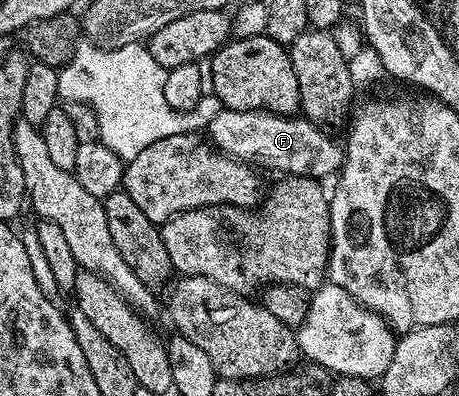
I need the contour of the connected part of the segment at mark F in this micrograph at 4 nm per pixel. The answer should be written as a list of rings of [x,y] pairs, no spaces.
[[[222,108],[207,127],[208,140],[238,161],[262,161],[273,169],[282,169],[282,174],[314,179],[332,178],[343,165],[342,146],[337,146],[324,132],[328,133],[320,124],[313,124],[301,115],[252,113],[226,108]]]

